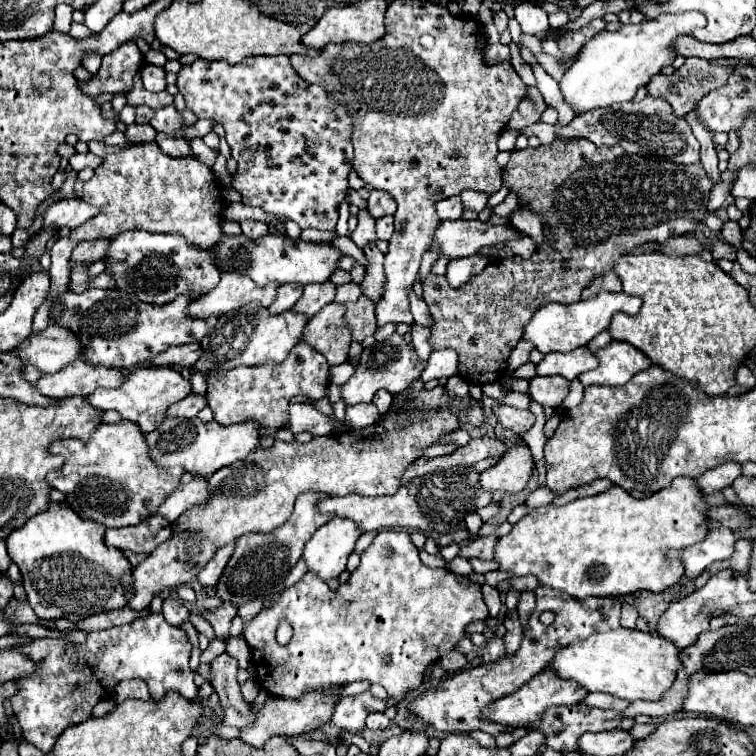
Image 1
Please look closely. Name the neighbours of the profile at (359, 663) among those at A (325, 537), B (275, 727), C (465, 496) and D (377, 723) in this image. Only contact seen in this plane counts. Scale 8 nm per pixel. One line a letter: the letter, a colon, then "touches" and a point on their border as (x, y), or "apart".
A: touches (317, 575)
B: touches (304, 692)
C: touches (394, 529)
D: apart

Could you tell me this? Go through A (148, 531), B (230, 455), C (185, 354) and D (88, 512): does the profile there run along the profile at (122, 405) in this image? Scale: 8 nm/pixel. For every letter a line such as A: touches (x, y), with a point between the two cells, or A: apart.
A: apart
B: touches (157, 427)
C: touches (164, 366)
D: touches (134, 423)

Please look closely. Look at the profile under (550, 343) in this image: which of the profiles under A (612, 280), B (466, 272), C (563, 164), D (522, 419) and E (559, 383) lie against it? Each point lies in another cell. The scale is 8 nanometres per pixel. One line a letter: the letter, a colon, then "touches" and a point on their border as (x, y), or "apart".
A: touches (602, 290)
B: apart
C: touches (542, 306)
D: apart
E: apart

